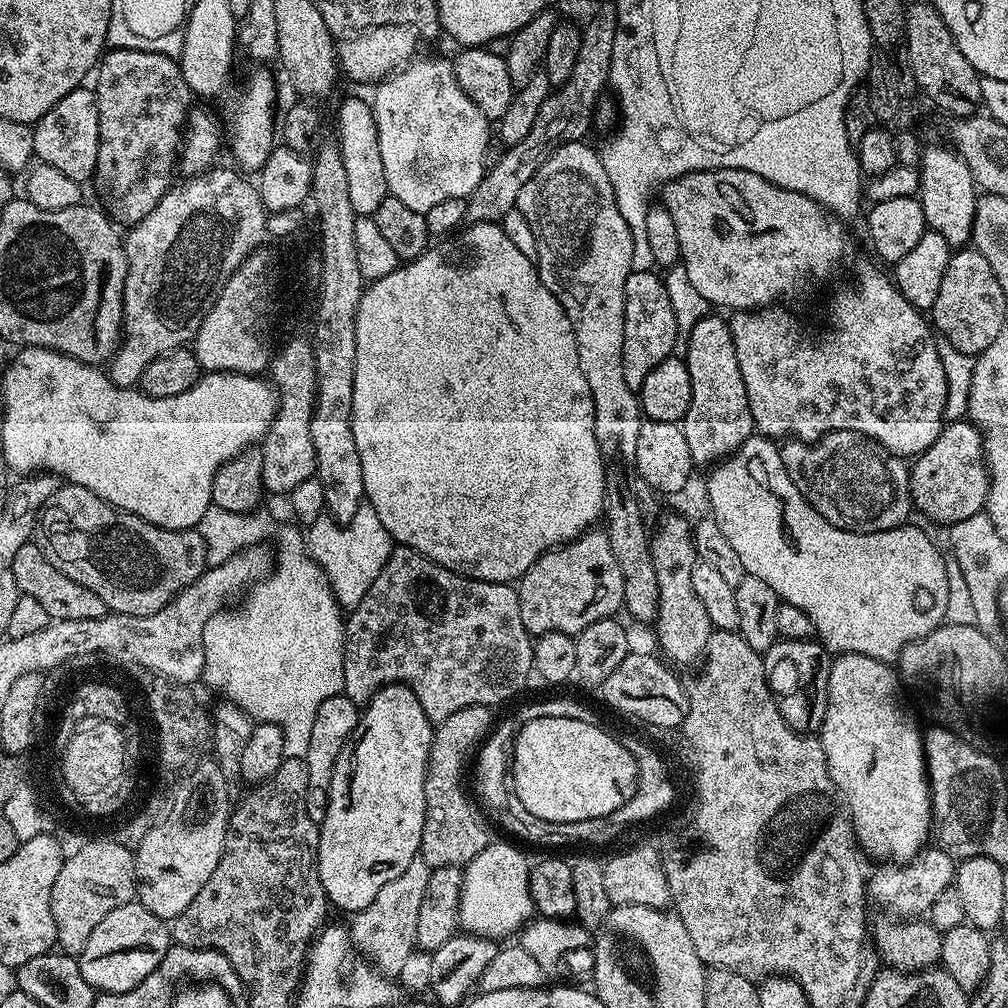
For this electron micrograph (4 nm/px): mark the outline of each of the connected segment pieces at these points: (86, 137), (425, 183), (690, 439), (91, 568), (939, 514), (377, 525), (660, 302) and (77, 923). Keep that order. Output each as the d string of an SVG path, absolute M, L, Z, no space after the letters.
M81 86L70 90L66 98L54 102L46 114L32 128L32 151L35 159L46 166L55 166L61 174L74 178L83 185L96 175L98 146L100 145L100 123L98 102L91 87Z
M440 56L413 58L403 68L375 85L376 93L370 96L372 114L377 126L378 142L382 150L382 170L389 193L410 210L426 213L430 206L438 206L446 198L467 198L482 182L486 171L484 155L490 139L490 122L466 98L462 86L454 78L452 60Z
M709 314L697 322L689 332L689 349L683 358L690 370L690 410L686 410L682 427L686 434L686 446L690 446L693 465L715 465L737 452L754 435L750 414L750 402L746 398L746 382L742 382L742 370L738 366L738 354L734 350L732 329L727 319Z
M67 482L61 483L57 487L56 492L50 494L50 498L44 503L44 508L38 517L38 543L40 549L55 562L56 568L62 570L62 574L74 578L74 582L79 582L82 586L86 586L86 590L94 590L94 594L98 594L98 598L102 598L104 607L109 613L121 612L131 616L145 616L146 614L154 614L158 610L162 610L162 606L166 606L171 602L183 588L193 584L204 573L205 567L209 563L208 547L196 528L166 530L162 526L154 526L134 514L115 508L110 502L98 498L98 494L94 494L94 490L86 490L86 486L78 486L77 484L69 484Z
M968 420L947 423L932 445L915 457L909 467L908 485L915 511L942 528L981 513L987 505L990 484L983 440Z
M367 502L361 504L355 514L344 523L325 514L306 528L306 551L326 574L336 601L344 610L356 608L358 602L366 598L366 590L370 590L374 578L382 574L382 566L386 566L391 558L393 547L392 536Z
M655 271L632 272L626 278L624 291L624 345L622 346L622 374L626 374L626 386L639 393L646 374L658 366L674 350L678 324L663 279Z
M99 838L86 841L73 856L71 853L65 859L62 870L58 870L58 878L54 878L54 890L50 890L50 914L54 914L59 951L66 956L80 957L82 950L86 950L86 942L90 942L90 934L94 934L98 922L102 922L102 918L106 918L110 910L118 910L118 906L133 903L135 896L136 858L133 849Z

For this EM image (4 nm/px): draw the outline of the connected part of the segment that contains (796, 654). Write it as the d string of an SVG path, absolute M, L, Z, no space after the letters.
M781 640L770 646L766 653L770 663L767 665L768 688L774 702L786 718L788 725L801 734L819 733L826 718L828 705L828 670L830 653L823 644L811 640Z

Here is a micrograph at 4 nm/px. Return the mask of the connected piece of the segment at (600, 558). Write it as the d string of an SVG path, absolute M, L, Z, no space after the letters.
M589 530L576 540L542 554L518 581L522 626L529 636L561 632L575 638L599 619L615 617L624 603L622 571L602 530Z

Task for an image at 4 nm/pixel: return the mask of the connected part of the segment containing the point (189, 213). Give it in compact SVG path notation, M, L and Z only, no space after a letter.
M213 167L207 172L202 172L198 176L187 179L184 185L173 187L158 202L158 206L154 206L154 210L150 210L150 214L146 214L146 218L142 218L137 224L131 225L127 229L126 235L123 237L124 253L126 254L126 282L124 283L124 327L122 329L122 339L120 346L116 350L115 356L112 357L107 365L107 375L112 377L112 381L116 383L118 388L131 388L139 385L142 370L146 370L146 366L150 362L154 362L154 358L158 358L162 354L172 352L175 348L183 348L196 335L198 326L202 326L202 322L206 318L206 314L210 310L210 306L214 306L214 302L218 298L218 294L222 290L222 286L226 286L226 282L234 274L234 270L238 270L238 266L242 266L242 262L247 256L251 256L253 252L261 247L260 243L266 240L266 229L268 226L268 216L264 211L260 196L257 194L255 187L251 183L247 184L243 180L245 177L239 171L231 172L228 168Z

